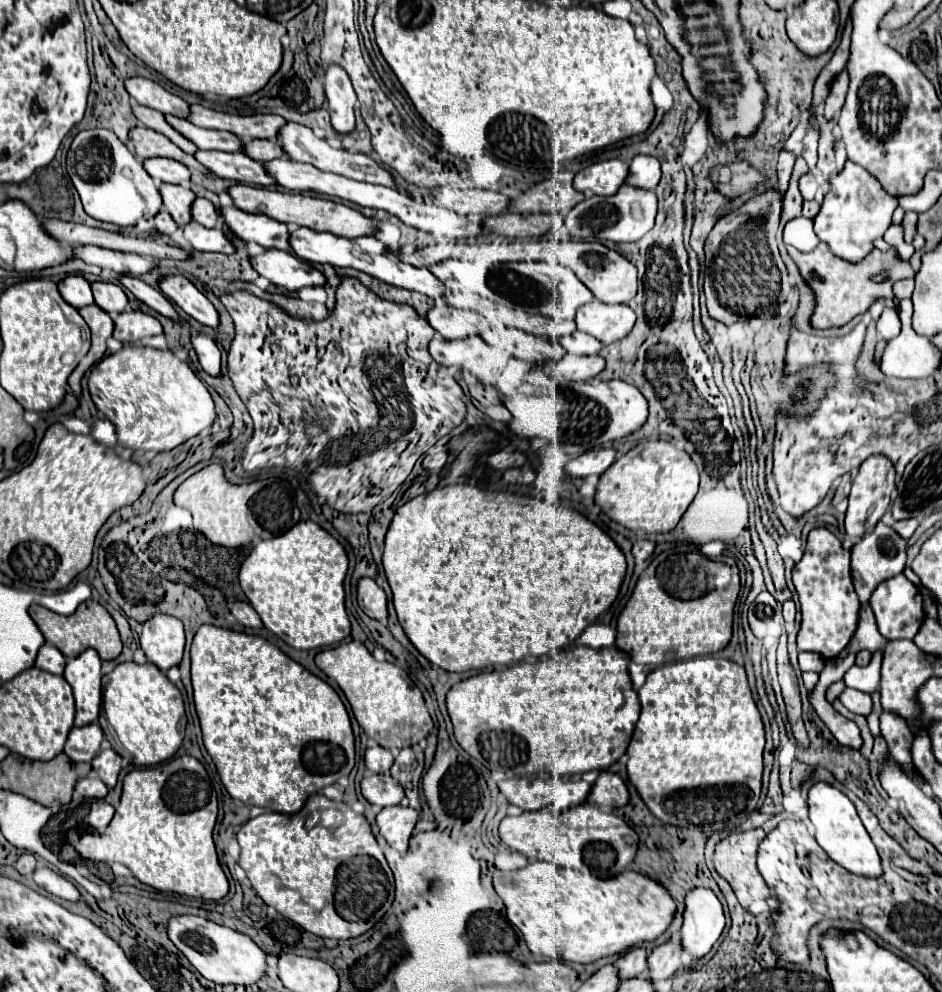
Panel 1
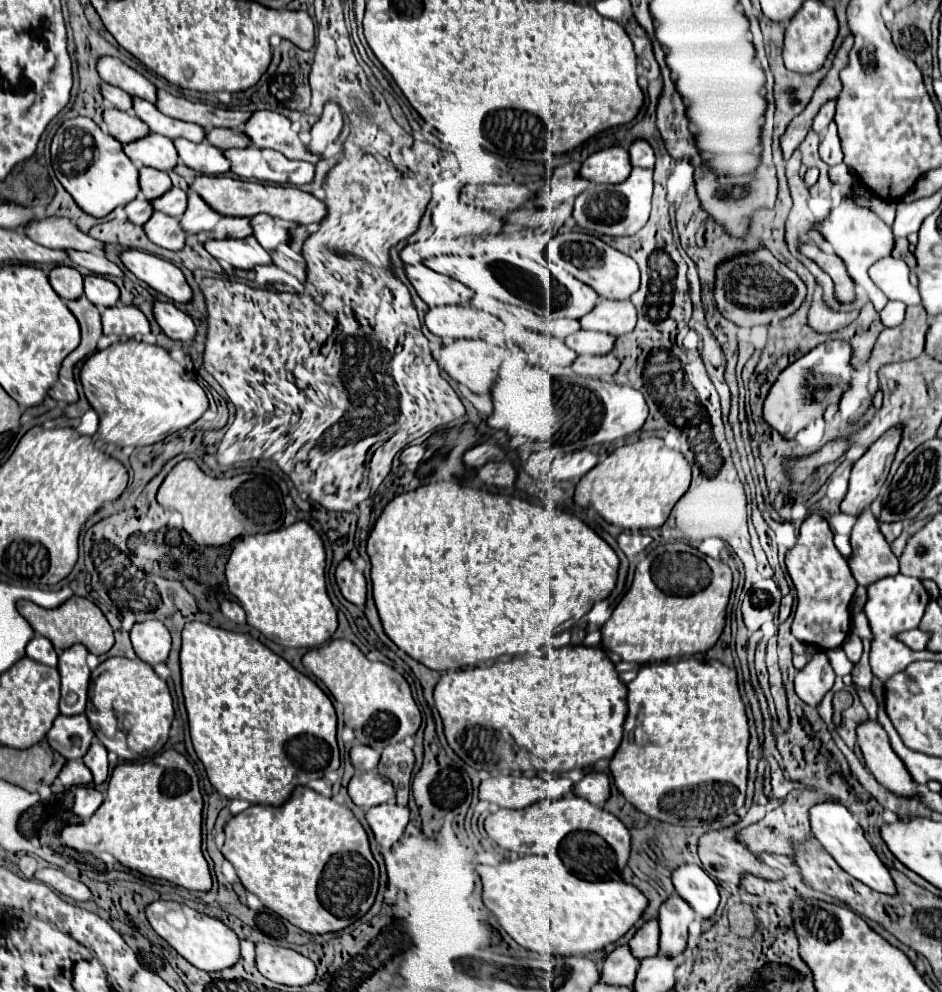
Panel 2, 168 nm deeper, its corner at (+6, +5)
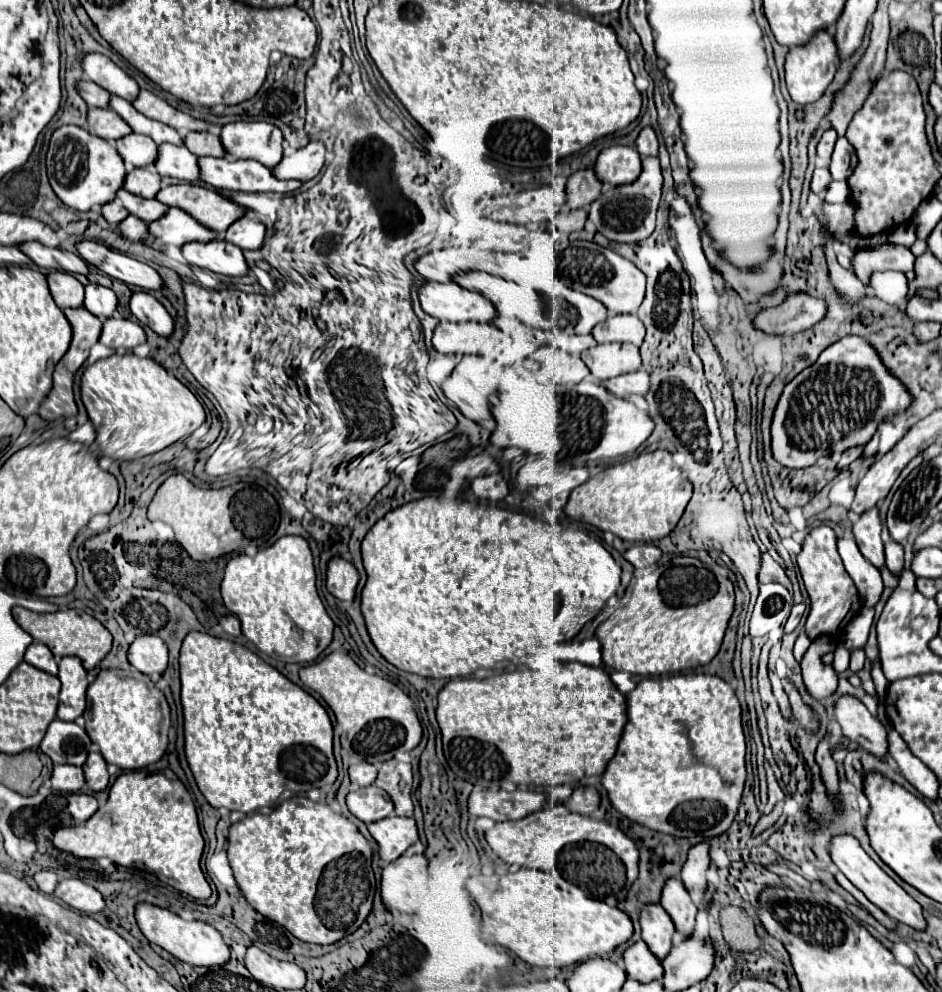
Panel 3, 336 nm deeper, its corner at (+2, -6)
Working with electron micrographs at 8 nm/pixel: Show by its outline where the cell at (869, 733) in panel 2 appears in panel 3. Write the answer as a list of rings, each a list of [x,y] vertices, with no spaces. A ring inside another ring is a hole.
[[[843,694],[835,700],[833,710],[843,734],[853,738],[861,748],[873,756],[887,756],[887,732],[885,726],[869,714],[865,704],[851,694]]]

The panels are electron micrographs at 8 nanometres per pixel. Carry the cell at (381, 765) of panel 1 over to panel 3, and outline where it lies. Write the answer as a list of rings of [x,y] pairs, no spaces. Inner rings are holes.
[[[357,762],[349,766],[349,778],[351,778],[351,788],[357,790],[361,786],[369,786],[377,778],[377,768],[369,762]]]

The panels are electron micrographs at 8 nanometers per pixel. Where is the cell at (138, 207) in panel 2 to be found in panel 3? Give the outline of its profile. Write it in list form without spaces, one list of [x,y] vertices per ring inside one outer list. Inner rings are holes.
[[[113,202],[113,204],[105,204],[105,206],[101,206],[101,210],[99,210],[101,214],[103,214],[103,218],[109,222],[109,226],[111,228],[115,228],[125,216],[129,216],[129,212],[119,204],[119,202]]]

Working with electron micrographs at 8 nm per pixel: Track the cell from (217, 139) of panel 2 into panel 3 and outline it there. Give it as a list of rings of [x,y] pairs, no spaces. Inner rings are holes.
[[[211,130],[205,132],[189,132],[185,136],[185,146],[195,156],[225,156],[225,150],[219,142],[219,136]]]

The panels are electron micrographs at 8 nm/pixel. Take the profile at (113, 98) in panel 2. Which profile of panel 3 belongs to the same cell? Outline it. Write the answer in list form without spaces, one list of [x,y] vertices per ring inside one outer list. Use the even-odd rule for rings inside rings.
[[[79,80],[75,84],[79,96],[87,102],[87,106],[95,106],[95,108],[107,108],[107,100],[109,100],[109,92],[99,88],[97,84],[89,82],[89,80]]]

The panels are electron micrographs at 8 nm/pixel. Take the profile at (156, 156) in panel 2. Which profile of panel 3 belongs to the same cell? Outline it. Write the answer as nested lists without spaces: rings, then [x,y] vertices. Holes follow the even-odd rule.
[[[131,132],[123,138],[119,138],[115,142],[115,146],[117,146],[117,152],[121,154],[123,162],[131,168],[149,166],[157,158],[157,146],[153,140],[149,140],[149,136],[141,136],[141,134]]]

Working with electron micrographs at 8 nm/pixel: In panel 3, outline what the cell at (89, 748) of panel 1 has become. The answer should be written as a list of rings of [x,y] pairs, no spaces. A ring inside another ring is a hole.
[[[53,720],[43,736],[43,752],[55,764],[83,766],[91,740],[77,722]]]

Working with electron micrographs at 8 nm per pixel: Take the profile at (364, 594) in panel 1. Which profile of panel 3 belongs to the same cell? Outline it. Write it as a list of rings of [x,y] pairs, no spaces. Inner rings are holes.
[[[335,556],[327,562],[327,590],[345,602],[355,598],[355,588],[359,582],[359,574],[355,566],[341,556]]]

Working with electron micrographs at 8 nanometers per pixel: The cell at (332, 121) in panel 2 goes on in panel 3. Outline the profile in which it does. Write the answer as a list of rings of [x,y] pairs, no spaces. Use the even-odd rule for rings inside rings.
[[[309,142],[293,154],[285,154],[281,164],[273,166],[273,176],[279,180],[301,180],[307,182],[319,174],[325,164],[325,146],[321,142]]]

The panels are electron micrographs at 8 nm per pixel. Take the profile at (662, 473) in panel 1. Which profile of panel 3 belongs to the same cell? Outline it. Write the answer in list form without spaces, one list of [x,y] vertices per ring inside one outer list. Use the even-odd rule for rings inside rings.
[[[655,450],[591,476],[571,492],[565,514],[629,542],[653,542],[665,538],[677,526],[691,492],[693,486],[683,480],[673,456],[667,450]]]

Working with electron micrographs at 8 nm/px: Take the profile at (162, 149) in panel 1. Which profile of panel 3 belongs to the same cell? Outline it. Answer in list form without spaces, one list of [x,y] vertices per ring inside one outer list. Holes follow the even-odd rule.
[[[91,108],[87,112],[87,130],[107,142],[115,142],[119,136],[133,132],[129,124],[109,108]]]

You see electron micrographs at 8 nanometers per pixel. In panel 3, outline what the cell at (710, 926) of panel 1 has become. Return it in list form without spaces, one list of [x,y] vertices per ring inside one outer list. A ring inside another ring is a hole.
[[[699,842],[689,848],[687,862],[679,874],[687,890],[693,890],[693,888],[705,890],[707,888],[705,872],[709,870],[709,864],[711,864],[711,858],[709,858],[709,844],[707,842]]]

